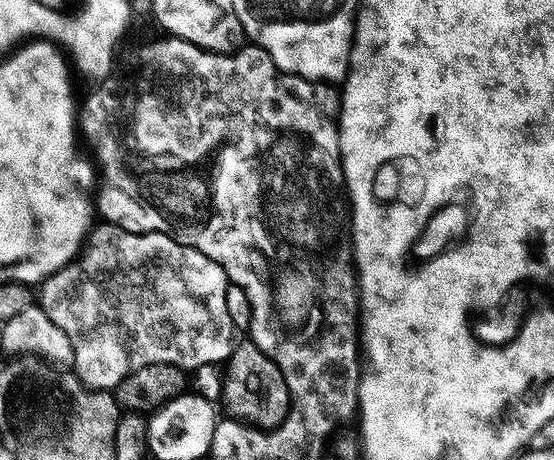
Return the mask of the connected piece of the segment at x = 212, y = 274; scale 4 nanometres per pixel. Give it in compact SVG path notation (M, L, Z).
M97 223L90 228L79 252L69 262L55 271L50 277L46 277L39 285L39 304L41 309L71 339L71 351L73 352L72 372L77 374L82 385L87 389L99 389L102 391L116 390L117 385L124 377L139 371L139 367L147 367L155 363L167 363L186 371L192 371L195 367L203 367L203 363L216 365L229 360L235 344L235 328L227 311L227 291L230 287L228 275L215 263L215 259L207 259L203 251L187 247L175 239L168 237L166 233L129 233L120 229L118 225Z

